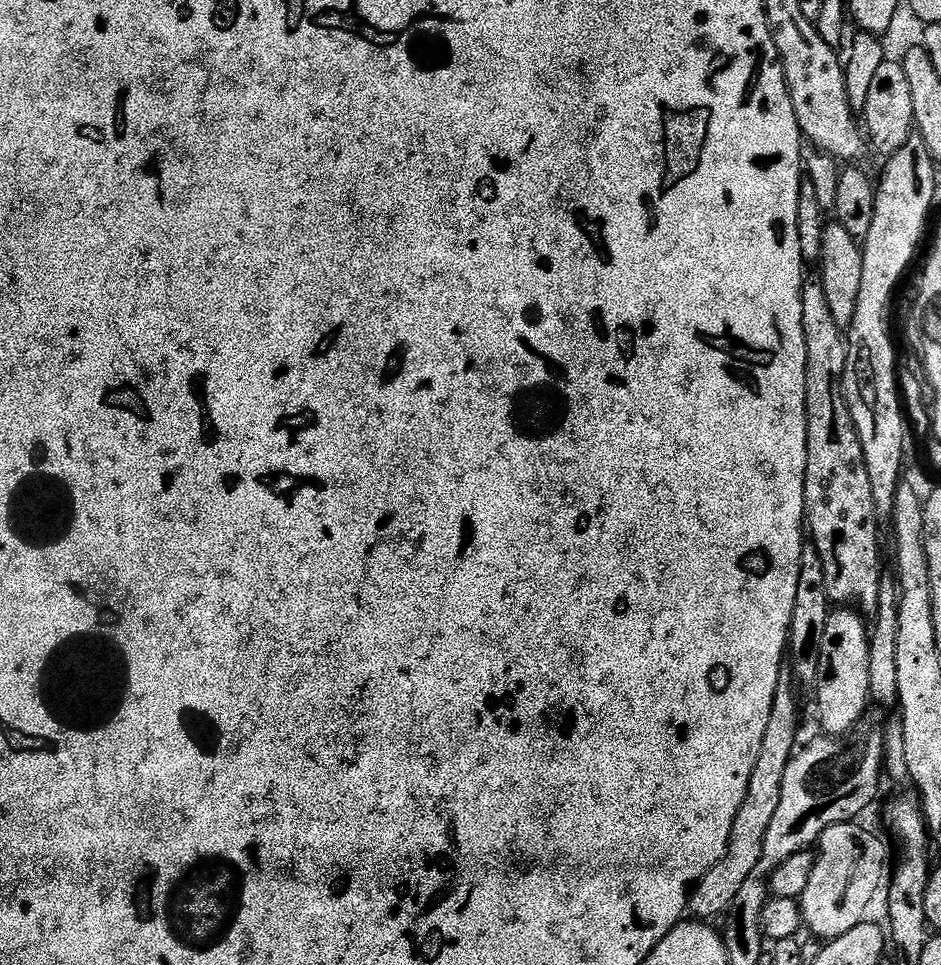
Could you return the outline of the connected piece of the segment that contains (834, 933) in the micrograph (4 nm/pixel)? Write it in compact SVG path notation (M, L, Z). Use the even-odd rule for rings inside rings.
M860 822L835 824L824 831L814 852L810 882L798 901L806 928L827 942L865 923L867 916L864 915L880 883L881 888L885 883L884 863L887 860L888 852L883 842L870 829L863 828Z

